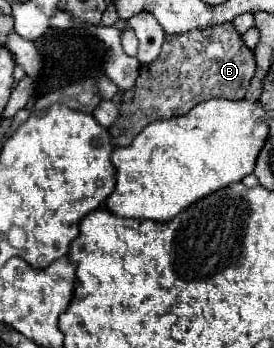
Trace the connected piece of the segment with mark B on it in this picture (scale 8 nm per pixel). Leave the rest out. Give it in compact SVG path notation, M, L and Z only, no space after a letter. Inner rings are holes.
M231 21L205 29L193 29L179 35L167 35L157 61L143 65L133 87L133 99L119 103L119 117L109 133L119 147L129 147L143 127L157 119L169 119L189 113L207 99L245 99L255 73L255 55L245 47L241 33Z

